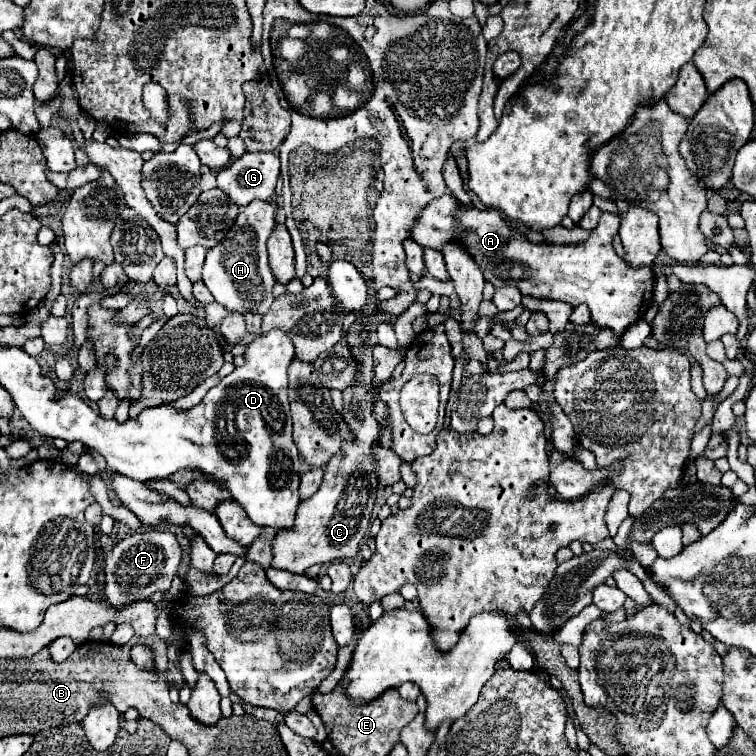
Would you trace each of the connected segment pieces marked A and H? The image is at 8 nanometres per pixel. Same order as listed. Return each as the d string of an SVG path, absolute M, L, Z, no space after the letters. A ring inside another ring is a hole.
M452 195L434 199L418 217L412 227L412 239L420 247L432 247L444 251L446 245L456 243L468 251L478 263L482 275L494 287L514 285L522 295L544 297L570 303L572 307L586 303L592 311L592 321L598 327L610 327L616 335L622 335L632 323L640 321L652 305L654 273L650 267L632 269L612 247L618 233L620 217L614 213L602 213L598 227L590 231L590 237L580 245L546 245L530 243L518 231L512 231L508 223L492 209L480 211L474 205L460 205Z
M252 201L240 209L234 225L226 237L206 253L202 267L202 281L214 295L216 303L224 305L228 311L256 311L264 313L272 305L272 287L276 283L266 255L266 241L276 227L278 205L268 201Z

